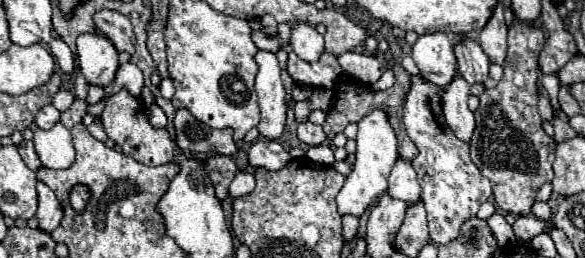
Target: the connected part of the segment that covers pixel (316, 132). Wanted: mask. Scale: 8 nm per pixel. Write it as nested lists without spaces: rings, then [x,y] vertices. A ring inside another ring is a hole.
[[[311,122],[299,124],[299,128],[297,128],[297,138],[299,138],[301,142],[305,142],[307,146],[319,146],[319,144],[323,144],[323,142],[327,140],[323,128],[321,128],[321,126],[315,126],[315,124],[311,124]]]

